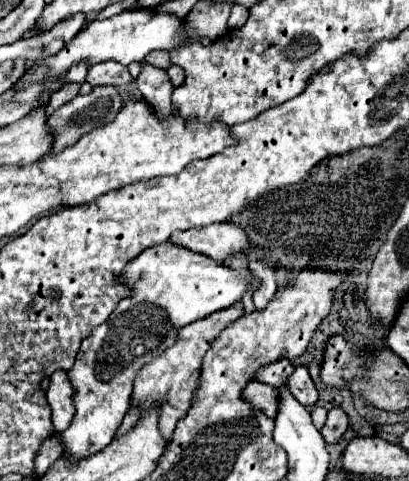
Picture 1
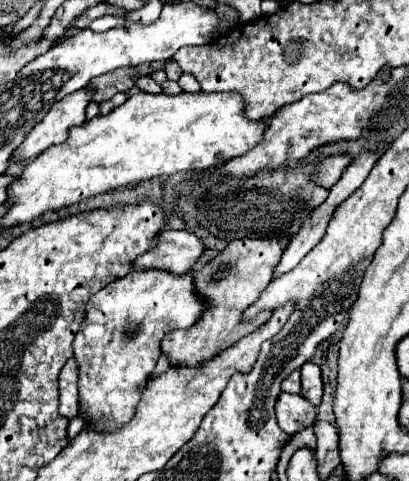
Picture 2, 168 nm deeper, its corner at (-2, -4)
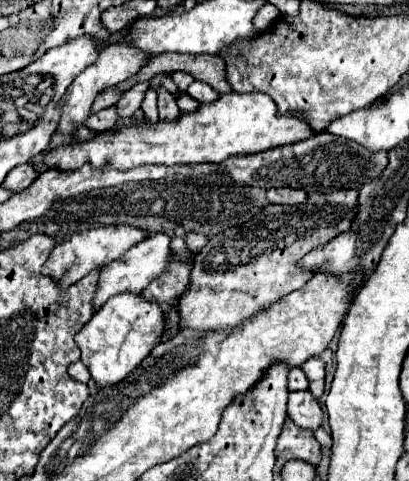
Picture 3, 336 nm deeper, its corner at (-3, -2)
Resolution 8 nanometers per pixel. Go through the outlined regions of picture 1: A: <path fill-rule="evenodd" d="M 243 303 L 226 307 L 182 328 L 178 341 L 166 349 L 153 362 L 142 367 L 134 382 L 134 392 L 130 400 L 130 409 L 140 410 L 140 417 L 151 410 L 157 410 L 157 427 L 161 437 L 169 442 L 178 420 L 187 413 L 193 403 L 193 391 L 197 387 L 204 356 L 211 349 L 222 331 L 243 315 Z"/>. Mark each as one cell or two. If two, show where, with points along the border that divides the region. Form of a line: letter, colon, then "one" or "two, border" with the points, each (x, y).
A: one

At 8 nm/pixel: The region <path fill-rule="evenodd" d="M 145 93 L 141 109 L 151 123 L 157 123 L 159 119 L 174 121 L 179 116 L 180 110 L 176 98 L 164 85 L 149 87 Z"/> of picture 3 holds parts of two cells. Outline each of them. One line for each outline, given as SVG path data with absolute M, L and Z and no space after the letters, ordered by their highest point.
M157 85L154 89L157 91L158 97L159 119L164 121L174 121L180 113L176 98L164 87L164 85Z
M149 87L145 93L141 109L151 123L157 123L159 120L157 91L155 91L154 88Z

